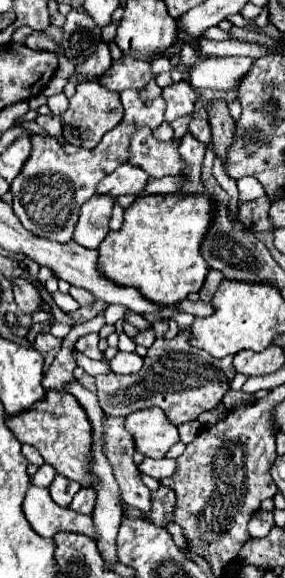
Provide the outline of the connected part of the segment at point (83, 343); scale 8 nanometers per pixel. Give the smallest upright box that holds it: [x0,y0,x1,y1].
[76,334,104,360]

